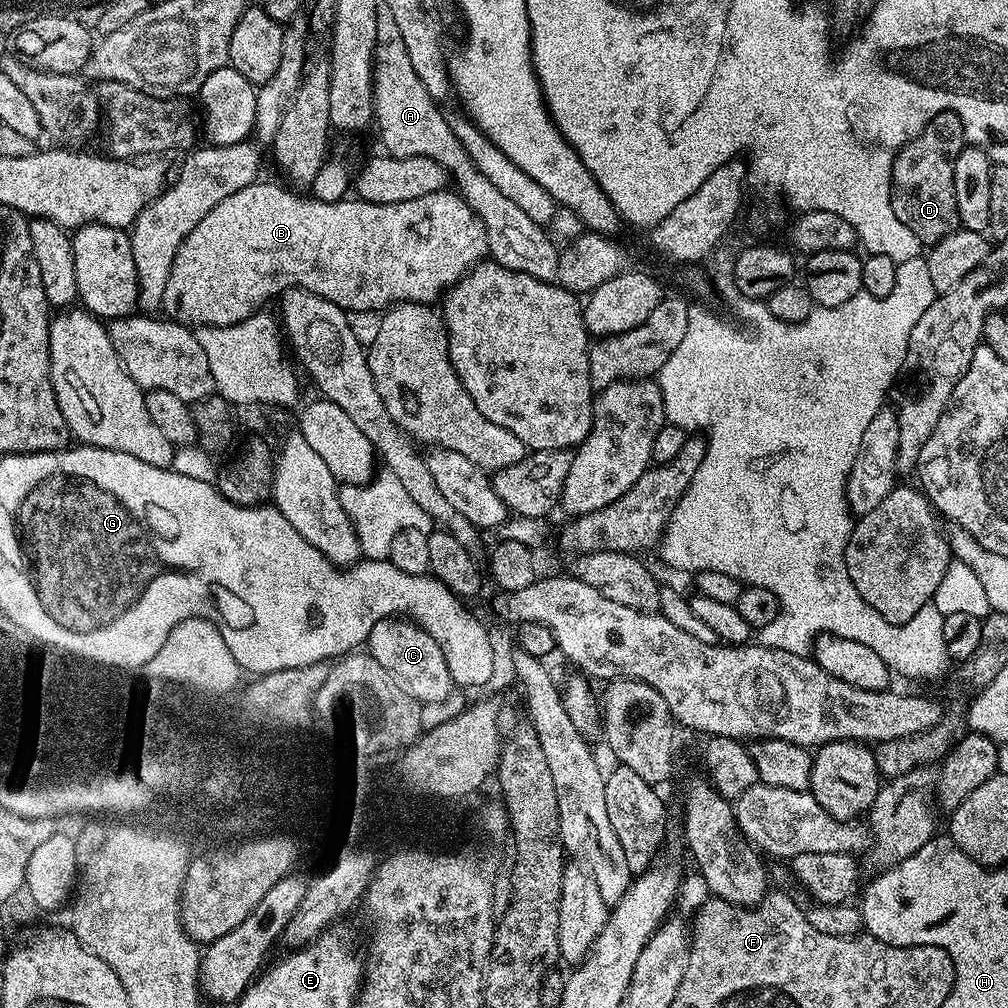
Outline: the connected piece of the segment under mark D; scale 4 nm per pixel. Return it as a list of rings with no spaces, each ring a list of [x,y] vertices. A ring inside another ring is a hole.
[[[940,112],[923,125],[917,139],[909,140],[897,152],[892,162],[892,209],[902,226],[910,226],[921,241],[935,242],[958,228],[952,167],[964,147],[964,123],[958,114]]]

